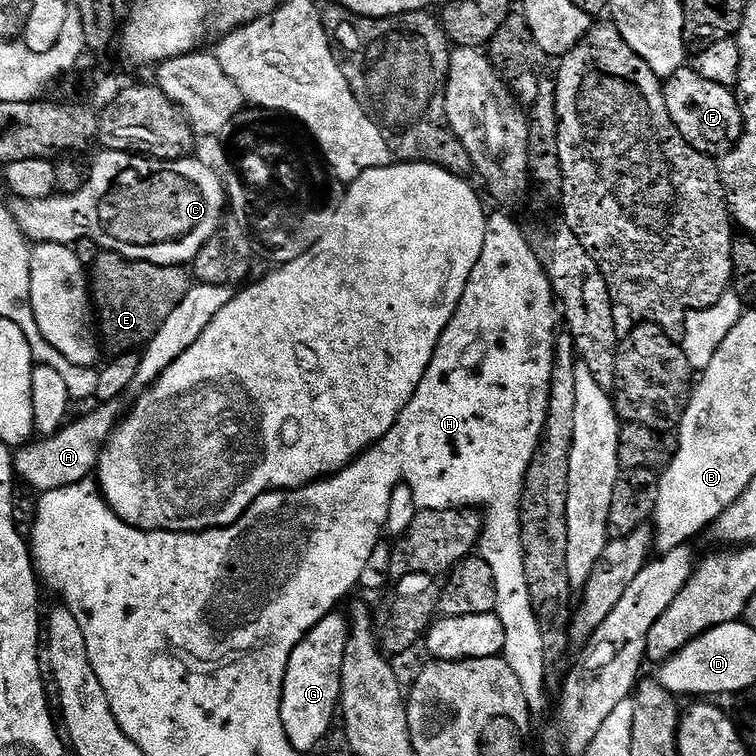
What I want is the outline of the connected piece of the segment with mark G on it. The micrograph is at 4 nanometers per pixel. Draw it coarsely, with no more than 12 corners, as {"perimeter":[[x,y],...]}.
{"perimeter":[[327,615],[291,652],[286,738],[327,739],[339,709],[347,617]]}

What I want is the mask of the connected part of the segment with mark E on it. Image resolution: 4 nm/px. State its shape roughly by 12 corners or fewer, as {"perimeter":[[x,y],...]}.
{"perimeter":[[101,251],[90,291],[103,351],[143,349],[194,287],[179,264]]}

